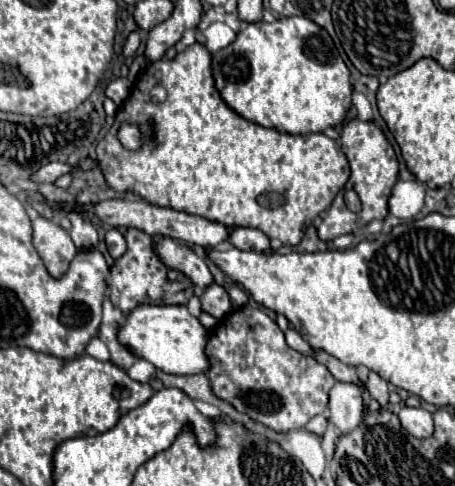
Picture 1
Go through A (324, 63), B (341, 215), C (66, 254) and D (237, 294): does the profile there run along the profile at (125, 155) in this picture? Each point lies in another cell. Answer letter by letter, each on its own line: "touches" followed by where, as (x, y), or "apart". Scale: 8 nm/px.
A: touches (245, 117)
B: touches (332, 202)
C: apart
D: apart

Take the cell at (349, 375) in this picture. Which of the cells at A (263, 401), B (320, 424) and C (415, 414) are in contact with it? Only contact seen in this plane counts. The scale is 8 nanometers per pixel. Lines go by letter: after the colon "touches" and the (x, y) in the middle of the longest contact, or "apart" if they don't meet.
A: touches (325, 366)
B: apart
C: apart

